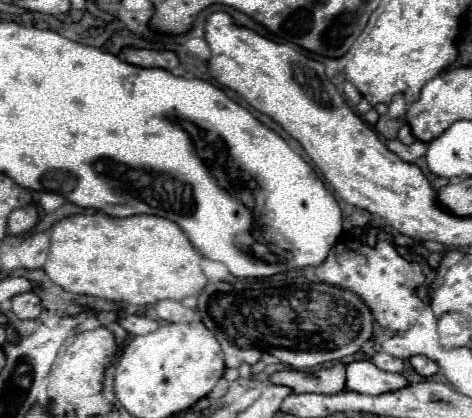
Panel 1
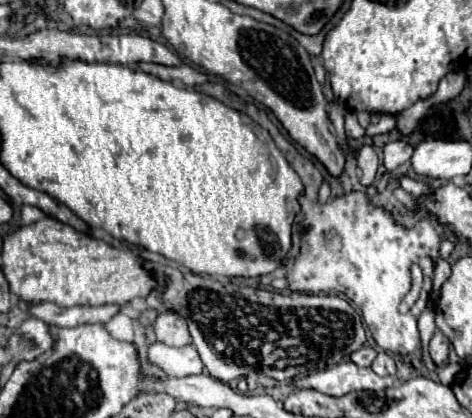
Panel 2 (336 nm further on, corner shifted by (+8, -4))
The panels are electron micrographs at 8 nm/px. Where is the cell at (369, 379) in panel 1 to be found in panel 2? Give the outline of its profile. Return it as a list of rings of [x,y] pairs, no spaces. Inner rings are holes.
[[[352,361],[340,363],[332,369],[302,377],[294,381],[296,389],[314,389],[324,395],[342,397],[352,391],[380,391],[386,387],[392,387],[396,383],[396,377],[380,377],[370,367],[358,367]]]

